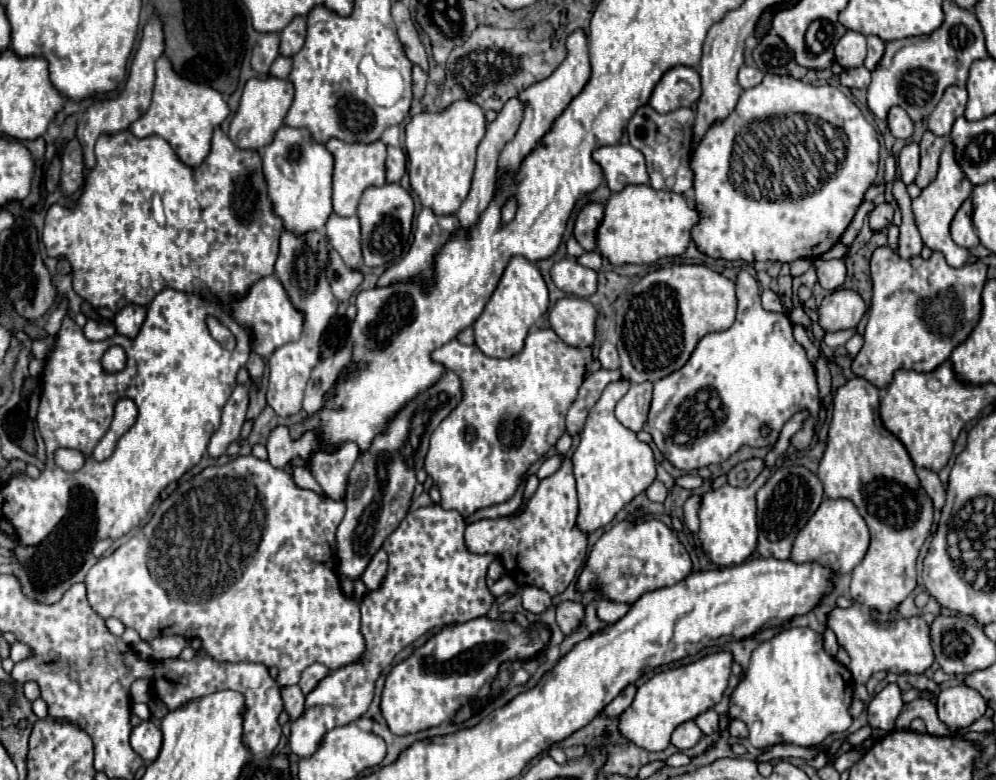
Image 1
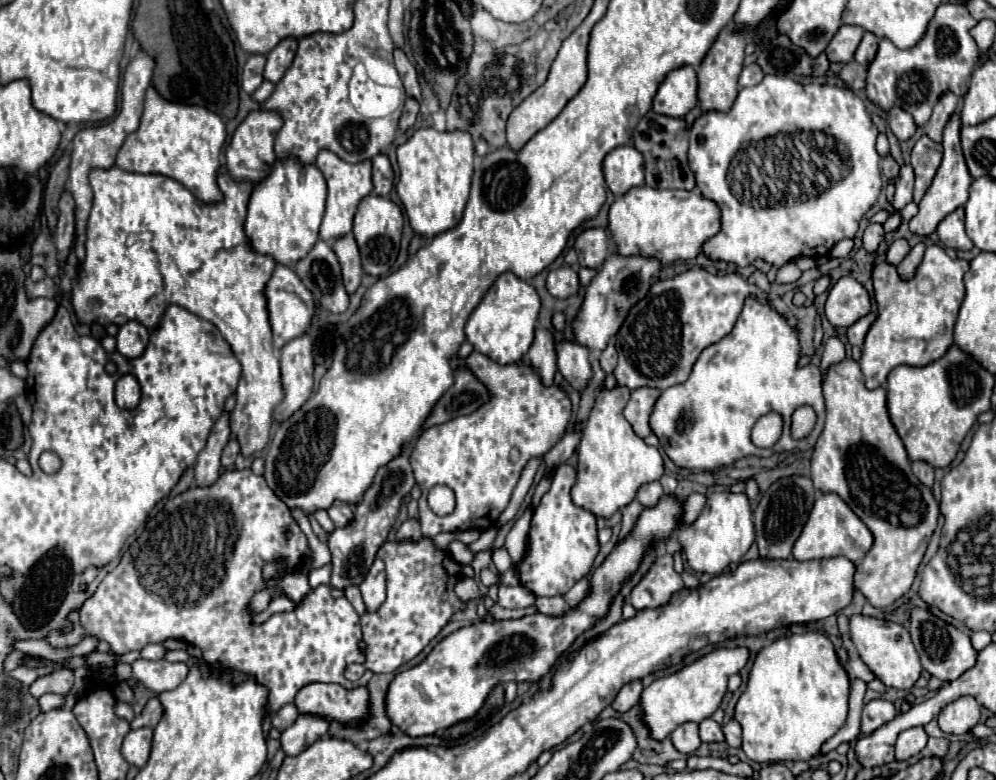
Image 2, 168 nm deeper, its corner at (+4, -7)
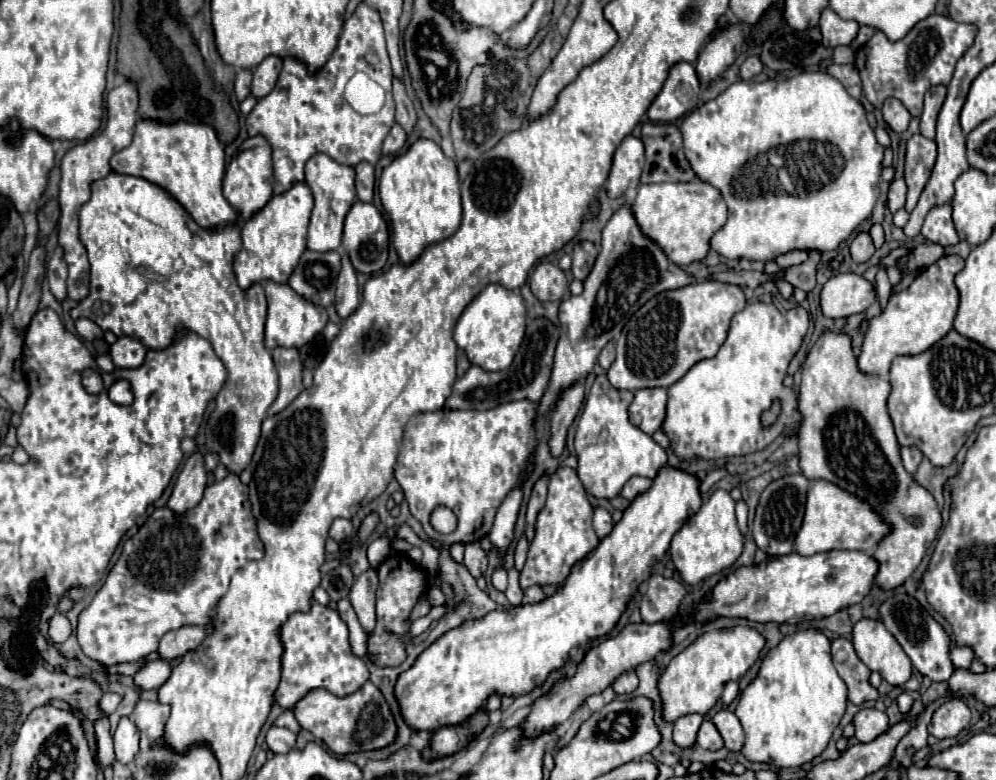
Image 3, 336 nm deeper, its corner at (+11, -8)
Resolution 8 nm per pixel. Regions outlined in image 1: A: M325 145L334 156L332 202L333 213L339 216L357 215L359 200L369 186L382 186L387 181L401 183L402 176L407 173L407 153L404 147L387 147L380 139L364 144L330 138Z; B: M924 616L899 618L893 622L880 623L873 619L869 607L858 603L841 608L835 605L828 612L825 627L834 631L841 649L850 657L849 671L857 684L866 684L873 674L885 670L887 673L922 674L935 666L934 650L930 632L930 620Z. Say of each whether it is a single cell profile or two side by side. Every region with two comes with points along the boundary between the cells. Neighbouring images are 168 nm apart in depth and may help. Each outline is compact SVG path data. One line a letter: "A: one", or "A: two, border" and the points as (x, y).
A: two, border (387, 147), (385, 160), (385, 178), (387, 180)
B: one

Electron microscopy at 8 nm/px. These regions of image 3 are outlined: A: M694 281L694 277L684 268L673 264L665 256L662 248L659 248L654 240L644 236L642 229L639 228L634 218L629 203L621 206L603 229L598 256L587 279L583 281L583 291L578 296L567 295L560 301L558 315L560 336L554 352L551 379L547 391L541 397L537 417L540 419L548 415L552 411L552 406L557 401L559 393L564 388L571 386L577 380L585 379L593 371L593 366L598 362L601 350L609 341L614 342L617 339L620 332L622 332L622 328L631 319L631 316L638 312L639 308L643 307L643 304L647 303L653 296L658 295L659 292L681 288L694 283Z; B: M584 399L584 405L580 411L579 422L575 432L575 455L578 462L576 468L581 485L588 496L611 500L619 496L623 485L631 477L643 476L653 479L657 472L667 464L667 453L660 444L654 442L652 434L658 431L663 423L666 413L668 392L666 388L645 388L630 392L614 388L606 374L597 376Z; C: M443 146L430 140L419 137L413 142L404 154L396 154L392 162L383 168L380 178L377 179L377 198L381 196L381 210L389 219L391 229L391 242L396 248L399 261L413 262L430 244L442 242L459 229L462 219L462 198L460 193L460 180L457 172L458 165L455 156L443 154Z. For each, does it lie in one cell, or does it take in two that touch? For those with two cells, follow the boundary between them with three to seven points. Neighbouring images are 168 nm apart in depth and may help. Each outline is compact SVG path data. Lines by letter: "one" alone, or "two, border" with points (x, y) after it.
A: one
B: two, border (634, 393), (627, 408), (628, 419), (643, 432), (651, 436)
C: one

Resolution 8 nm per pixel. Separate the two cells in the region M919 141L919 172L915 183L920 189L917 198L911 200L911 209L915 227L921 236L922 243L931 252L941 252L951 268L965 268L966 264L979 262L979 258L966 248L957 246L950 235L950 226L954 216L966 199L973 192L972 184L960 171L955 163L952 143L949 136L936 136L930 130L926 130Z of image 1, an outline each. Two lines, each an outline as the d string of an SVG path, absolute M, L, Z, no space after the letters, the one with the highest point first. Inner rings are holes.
M926 130L919 141L919 172L916 176L915 183L919 189L926 188L939 170L939 160L943 148L951 143L949 136L936 136L930 130Z
M948 143L941 152L936 178L926 188L920 190L917 198L911 200L915 227L917 227L921 236L922 243L933 253L941 252L947 265L950 265L951 268L965 268L966 264L979 262L980 260L971 251L957 246L950 235L950 226L956 212L958 212L963 202L971 197L972 192L972 184L960 171L958 164L955 163L952 143Z

